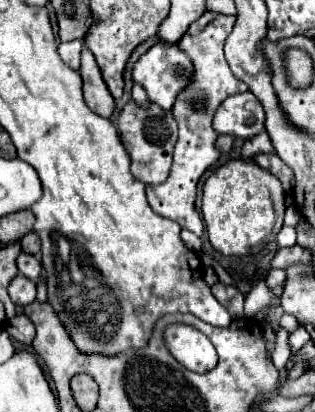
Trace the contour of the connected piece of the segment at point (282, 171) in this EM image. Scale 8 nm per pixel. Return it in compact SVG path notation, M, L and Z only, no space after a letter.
M255 154L255 162L261 168L269 170L273 176L277 176L281 180L285 192L293 190L293 172L289 170L289 166L285 166L285 163L277 154Z

